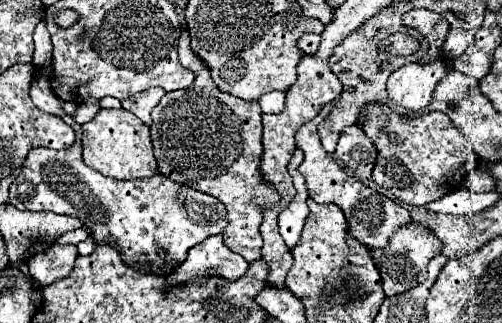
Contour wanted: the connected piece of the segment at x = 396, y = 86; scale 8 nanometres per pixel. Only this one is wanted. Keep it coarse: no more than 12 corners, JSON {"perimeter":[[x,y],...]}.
{"perimeter":[[446,62],[404,64],[388,78],[388,96],[418,112],[430,106]]}

